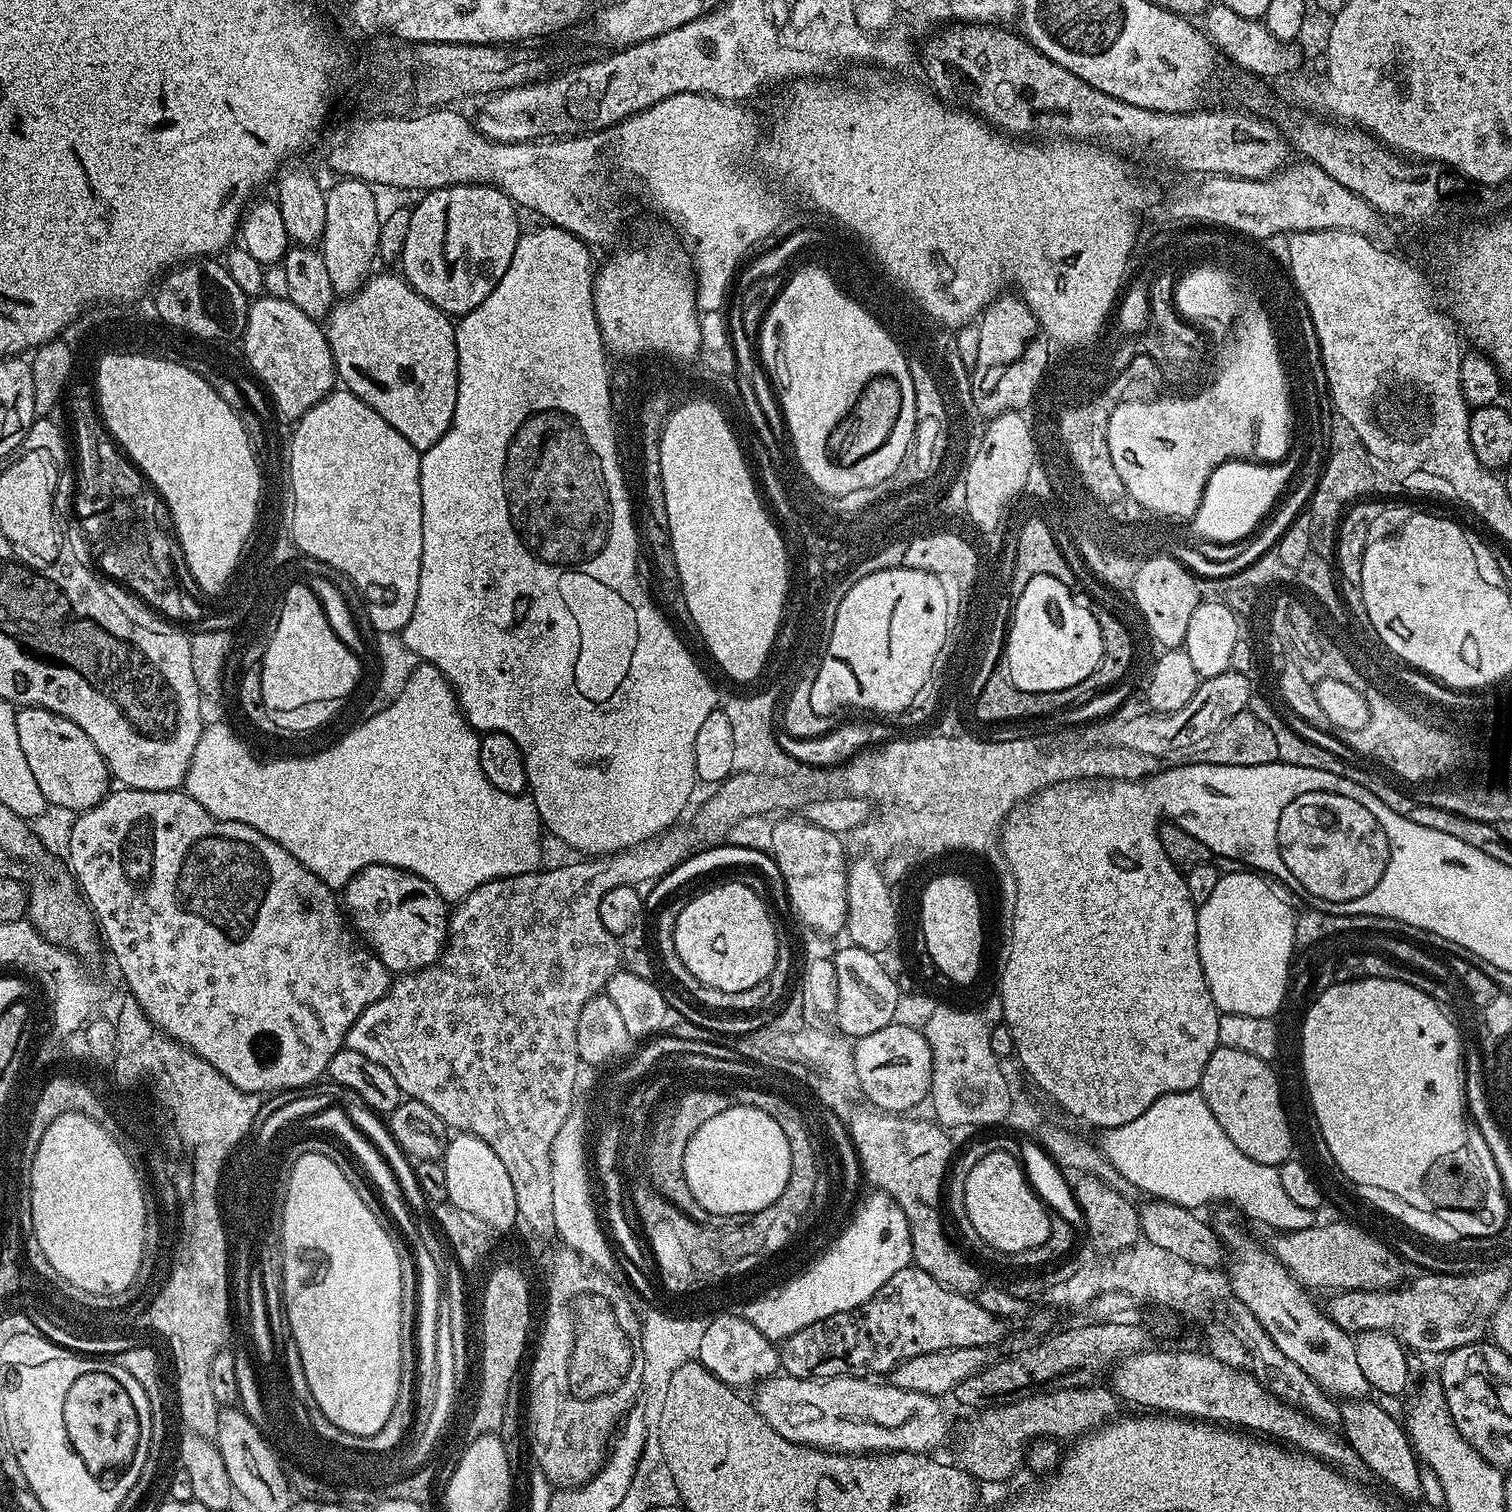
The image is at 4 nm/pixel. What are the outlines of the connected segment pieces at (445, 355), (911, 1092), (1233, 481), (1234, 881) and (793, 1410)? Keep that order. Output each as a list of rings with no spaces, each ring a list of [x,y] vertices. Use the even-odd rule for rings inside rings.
[[[378,272],[369,275],[357,292],[333,304],[326,321],[328,345],[339,383],[382,414],[382,418],[386,418],[386,422],[390,422],[410,446],[423,454],[438,442],[438,438],[442,438],[442,434],[446,434],[446,430],[450,430],[454,418],[458,398],[456,330],[448,313],[439,312],[433,304],[426,302],[422,294],[408,285],[403,275]]]
[[[893,1022],[866,1034],[872,1038],[872,1070],[882,1070],[884,1078],[884,1100],[890,1100],[890,1106],[874,1102],[871,1107],[881,1108],[884,1112],[908,1114],[920,1103],[929,1099],[932,1091],[932,1055],[923,1031],[919,1027],[911,1028],[908,1024]]]
[[[1229,460],[1218,466],[1218,470],[1214,470],[1214,474],[1210,474],[1206,482],[1206,490],[1197,510],[1200,518],[1194,519],[1199,524],[1199,532],[1222,540],[1232,540],[1243,532],[1252,536],[1248,528],[1256,530],[1255,523],[1259,513],[1264,512],[1270,502],[1276,504],[1281,499],[1285,491],[1284,483],[1291,474],[1293,477],[1294,468],[1292,472],[1288,462]]]
[[[1250,870],[1240,871],[1244,872],[1223,873],[1210,898],[1197,909],[1199,961],[1218,1012],[1271,1019],[1277,1015],[1288,988],[1290,962],[1296,952],[1296,914],[1263,875]]]
[[[777,1374],[759,1381],[754,1403],[770,1427],[782,1438],[795,1444],[808,1444],[833,1452],[875,1454],[878,1452],[935,1453],[948,1440],[948,1416],[935,1396],[918,1394],[914,1390],[896,1388],[891,1382],[877,1382],[863,1376],[825,1376],[805,1378]]]

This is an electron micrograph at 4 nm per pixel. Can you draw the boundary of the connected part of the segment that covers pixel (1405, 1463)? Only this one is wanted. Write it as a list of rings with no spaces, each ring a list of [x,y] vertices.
[[[1372,1398],[1344,1400],[1339,1407],[1339,1427],[1342,1429],[1342,1434],[1349,1446],[1357,1451],[1371,1475],[1408,1500],[1414,1499],[1415,1496],[1419,1497],[1421,1495],[1419,1470],[1422,1464],[1415,1448],[1412,1447],[1411,1440],[1408,1439],[1405,1425],[1386,1414],[1382,1406],[1376,1404]]]

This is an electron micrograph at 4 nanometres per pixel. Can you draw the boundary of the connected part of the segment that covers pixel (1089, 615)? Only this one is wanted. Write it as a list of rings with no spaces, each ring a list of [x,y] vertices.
[[[1044,584],[1042,598],[1036,598],[1028,592],[1028,600],[1019,601],[1014,605],[1020,611],[1020,618],[1011,618],[1007,627],[1006,650],[1012,656],[1013,684],[1018,690],[1052,691],[1074,686],[1082,682],[1095,656],[1100,656],[1102,634],[1099,632],[1095,611],[1090,607],[1083,608],[1072,597],[1071,587],[1060,589],[1060,584]]]

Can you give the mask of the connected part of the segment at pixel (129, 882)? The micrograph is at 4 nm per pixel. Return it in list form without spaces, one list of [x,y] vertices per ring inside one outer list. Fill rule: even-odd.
[[[123,786],[117,787],[117,789],[117,792],[116,789],[109,791],[104,801],[100,804],[95,804],[90,810],[86,810],[77,815],[76,821],[74,822],[74,830],[70,830],[70,850],[66,857],[66,864],[75,877],[75,881],[79,885],[79,890],[84,900],[91,909],[95,923],[102,933],[103,943],[104,940],[108,943],[108,948],[112,951],[112,956],[116,959],[116,964],[120,967],[120,972],[124,975],[124,980],[128,983],[129,990],[132,991],[131,999],[142,1006],[144,1013],[147,1014],[150,1020],[157,1024],[167,1036],[174,1038],[179,1044],[186,1045],[190,1050],[194,1050],[194,1054],[206,1058],[206,1062],[210,1062],[216,1070],[222,1074],[226,1074],[226,1078],[230,1078],[230,1082],[234,1082],[234,1086],[238,1086],[240,1090],[257,1094],[275,1094],[285,1090],[304,1090],[309,1086],[315,1085],[317,1081],[320,1080],[318,1079],[319,1076],[323,1077],[325,1073],[327,1073],[330,1058],[334,1058],[334,1054],[338,1054],[338,1050],[345,1047],[344,1039],[350,1030],[350,1026],[354,1026],[354,1022],[364,1013],[366,1006],[378,1002],[388,992],[390,973],[387,966],[379,960],[375,952],[365,947],[359,939],[356,939],[357,941],[352,940],[354,932],[346,923],[346,916],[342,911],[342,904],[338,899],[337,893],[333,891],[333,889],[328,888],[326,882],[322,882],[322,878],[318,878],[318,874],[306,870],[306,866],[302,866],[302,862],[298,862],[298,858],[294,858],[294,854],[282,850],[282,846],[278,846],[278,842],[266,838],[266,834],[254,830],[249,824],[214,818],[198,802],[194,802],[192,796],[189,796],[188,793],[183,790],[177,790],[175,792],[147,792],[146,790],[125,788]]]

